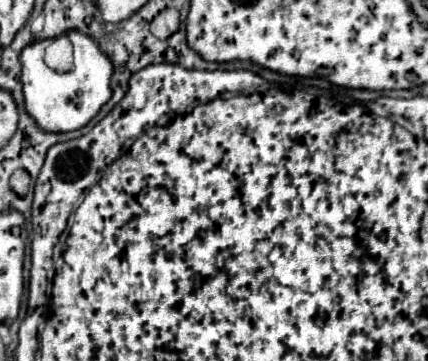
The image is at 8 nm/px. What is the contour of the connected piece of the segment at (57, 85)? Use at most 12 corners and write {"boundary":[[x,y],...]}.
{"boundary":[[69,31],[75,71],[21,51],[25,109],[45,131],[85,127],[113,95],[113,63]]}

